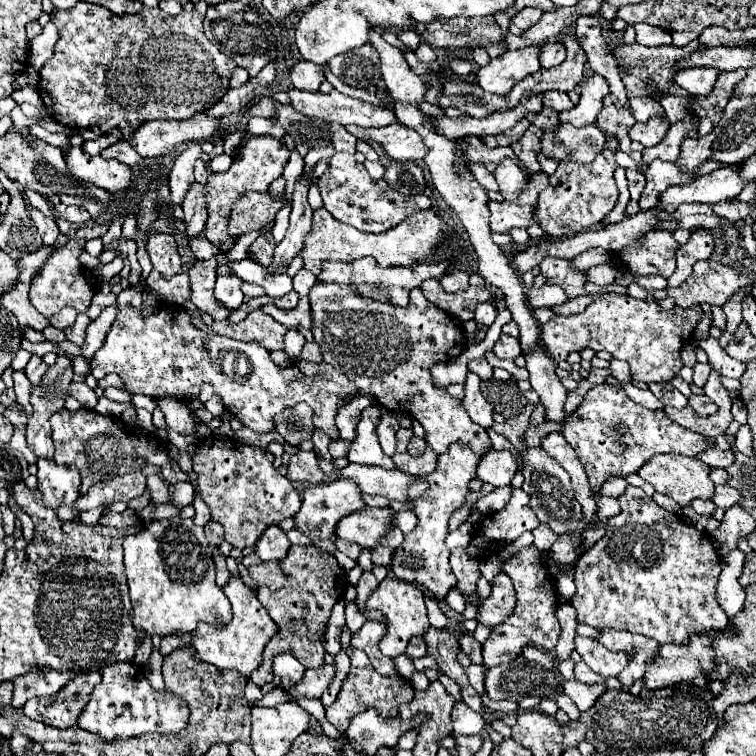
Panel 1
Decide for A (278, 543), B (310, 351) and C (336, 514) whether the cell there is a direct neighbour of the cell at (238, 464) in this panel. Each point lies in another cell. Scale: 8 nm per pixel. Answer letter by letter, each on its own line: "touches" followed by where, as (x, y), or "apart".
A: touches (264, 531)
B: apart
C: touches (300, 506)

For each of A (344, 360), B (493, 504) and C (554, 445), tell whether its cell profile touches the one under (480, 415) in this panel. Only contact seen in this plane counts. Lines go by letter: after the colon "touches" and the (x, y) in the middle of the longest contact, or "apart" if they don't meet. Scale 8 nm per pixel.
A: touches (469, 417)
B: apart
C: apart

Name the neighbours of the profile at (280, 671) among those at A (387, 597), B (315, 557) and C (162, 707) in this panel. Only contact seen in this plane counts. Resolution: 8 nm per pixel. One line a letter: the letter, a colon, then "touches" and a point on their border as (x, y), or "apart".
A: apart
B: touches (289, 653)
C: apart

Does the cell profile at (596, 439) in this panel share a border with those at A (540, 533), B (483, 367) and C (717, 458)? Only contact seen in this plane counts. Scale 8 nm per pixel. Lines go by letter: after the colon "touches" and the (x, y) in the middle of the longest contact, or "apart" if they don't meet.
A: apart
B: apart
C: touches (705, 451)

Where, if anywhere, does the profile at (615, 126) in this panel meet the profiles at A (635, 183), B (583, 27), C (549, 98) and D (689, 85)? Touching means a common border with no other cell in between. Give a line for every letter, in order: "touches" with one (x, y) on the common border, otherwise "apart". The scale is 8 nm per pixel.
A: apart
B: touches (619, 100)
C: apart
D: apart

